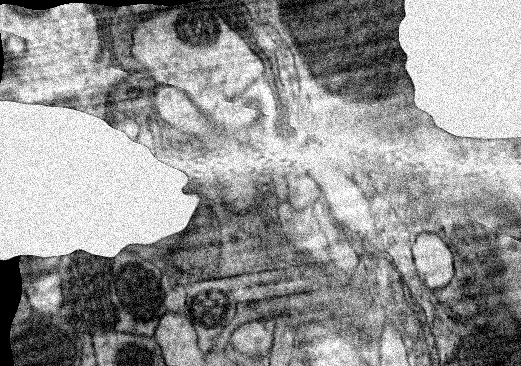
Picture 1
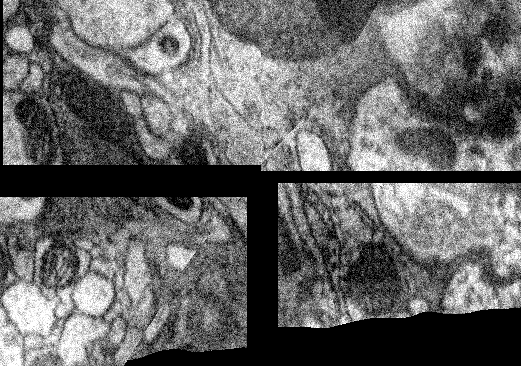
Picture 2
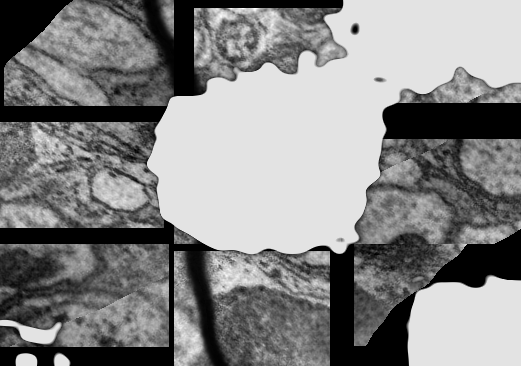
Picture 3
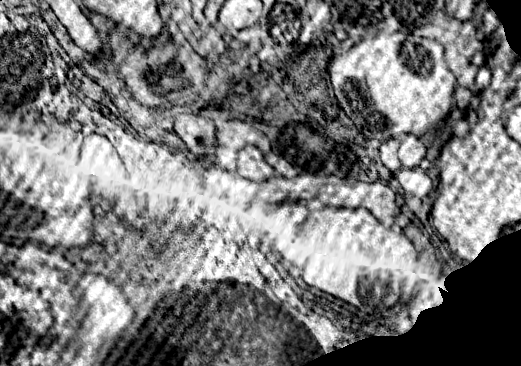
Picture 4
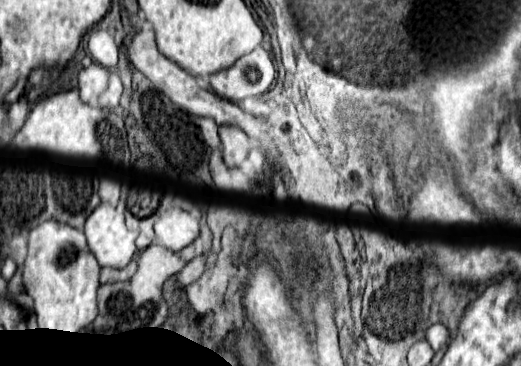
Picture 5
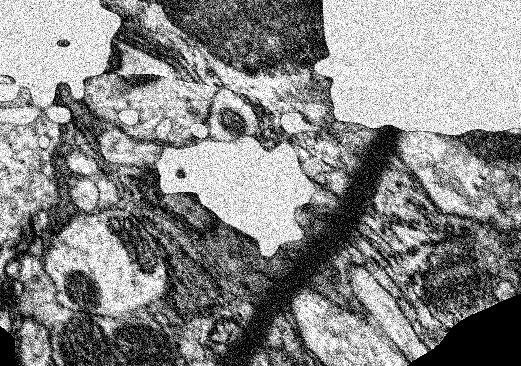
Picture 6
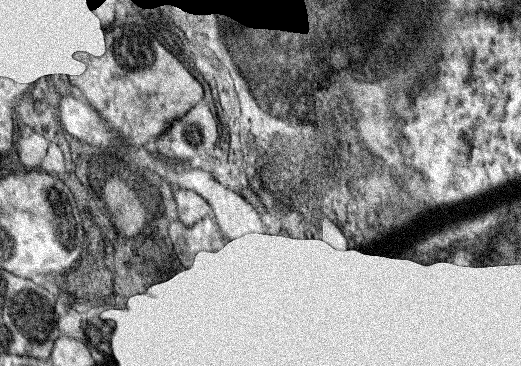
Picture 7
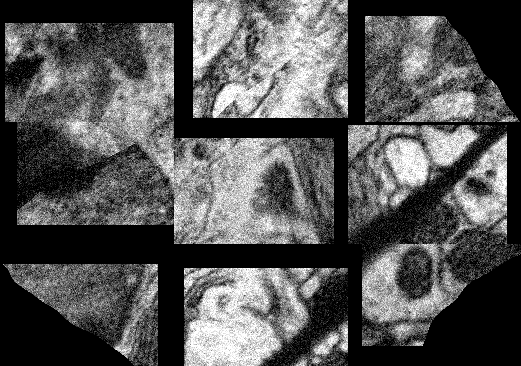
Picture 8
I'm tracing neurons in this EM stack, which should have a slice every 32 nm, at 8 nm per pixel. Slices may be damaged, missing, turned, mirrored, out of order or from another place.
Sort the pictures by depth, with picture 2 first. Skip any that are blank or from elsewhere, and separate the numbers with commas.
2, 8, 5, 4, 6, 3, 1, 7

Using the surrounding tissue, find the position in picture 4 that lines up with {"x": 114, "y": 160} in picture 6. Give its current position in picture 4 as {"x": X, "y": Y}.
{"x": 383, "y": 187}

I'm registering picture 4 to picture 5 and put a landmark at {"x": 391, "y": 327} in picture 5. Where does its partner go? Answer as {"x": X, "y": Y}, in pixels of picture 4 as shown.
{"x": 12, "y": 44}

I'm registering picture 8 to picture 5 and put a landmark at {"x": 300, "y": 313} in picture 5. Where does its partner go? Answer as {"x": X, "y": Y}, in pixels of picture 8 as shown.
{"x": 393, "y": 36}

